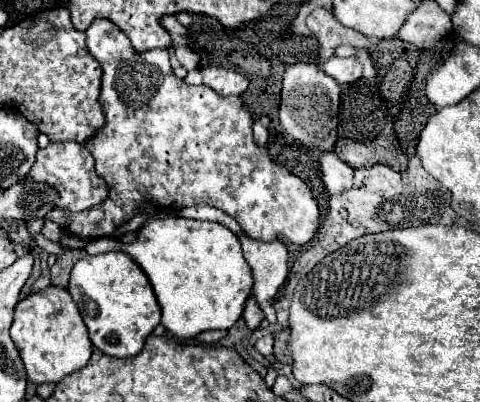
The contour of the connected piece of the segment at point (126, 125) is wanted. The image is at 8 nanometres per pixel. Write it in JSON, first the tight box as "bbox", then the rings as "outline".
{"bbox":[47,18,319,244],"outline":[[[97,18],[91,22],[87,34],[87,50],[103,68],[101,106],[107,114],[105,126],[85,142],[85,148],[95,158],[95,170],[109,186],[109,198],[87,212],[51,210],[47,220],[57,222],[65,232],[79,234],[87,240],[113,234],[123,222],[139,214],[139,204],[149,200],[165,210],[181,210],[193,204],[209,204],[233,216],[243,232],[261,242],[273,242],[279,236],[293,244],[305,244],[319,228],[319,208],[311,196],[309,186],[293,176],[285,166],[277,164],[267,148],[253,140],[253,118],[239,96],[221,96],[215,90],[189,86],[173,74],[169,52],[161,48],[137,52],[119,26]]]}

